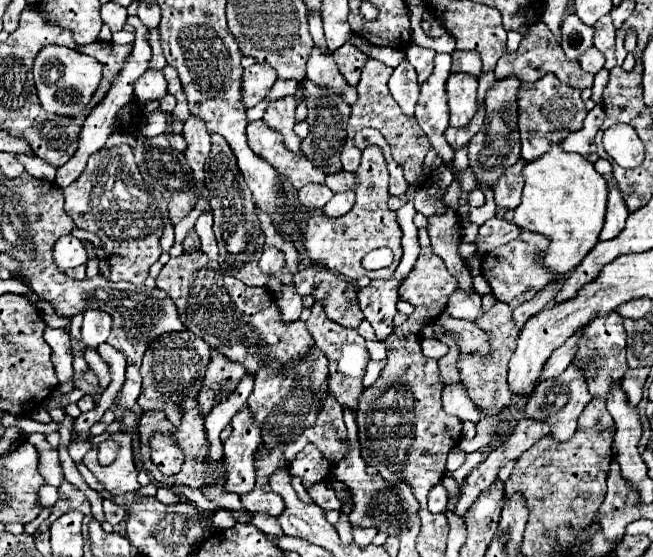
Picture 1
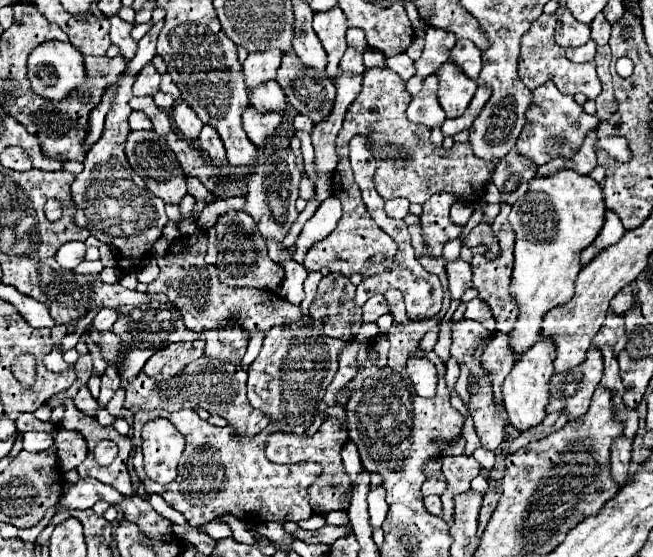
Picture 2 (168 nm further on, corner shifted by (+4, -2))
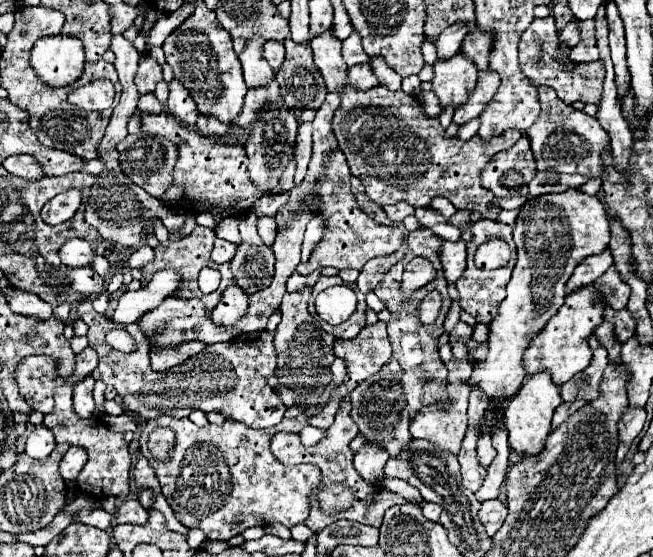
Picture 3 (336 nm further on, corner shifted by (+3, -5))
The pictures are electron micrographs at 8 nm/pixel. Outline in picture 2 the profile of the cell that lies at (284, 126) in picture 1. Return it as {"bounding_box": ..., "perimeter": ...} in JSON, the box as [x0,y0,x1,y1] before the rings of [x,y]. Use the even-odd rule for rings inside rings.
{"bounding_box":[250,80,288,114],"perimeter":[[[270,80],[268,84],[262,84],[256,88],[256,92],[250,92],[250,104],[258,112],[280,112],[284,114],[288,100],[284,96],[284,90],[276,80]]]}

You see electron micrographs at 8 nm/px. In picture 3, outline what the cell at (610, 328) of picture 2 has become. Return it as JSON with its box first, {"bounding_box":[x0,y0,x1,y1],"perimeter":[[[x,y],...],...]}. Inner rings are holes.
{"bounding_box":[607,309,635,343],"perimeter":[[[607,309],[607,313],[609,313],[609,321],[615,323],[615,335],[621,343],[625,343],[635,335],[635,319],[629,309],[621,309],[621,311]]]}

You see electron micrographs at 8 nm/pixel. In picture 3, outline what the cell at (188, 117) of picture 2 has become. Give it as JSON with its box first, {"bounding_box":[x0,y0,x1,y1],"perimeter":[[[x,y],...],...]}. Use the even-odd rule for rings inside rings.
{"bounding_box":[167,79,199,127],"perimeter":[[[173,79],[169,85],[169,99],[167,99],[167,109],[171,115],[175,115],[181,123],[185,123],[187,127],[195,127],[199,111],[197,105],[193,101],[193,97],[189,95],[189,91],[177,81]]]}

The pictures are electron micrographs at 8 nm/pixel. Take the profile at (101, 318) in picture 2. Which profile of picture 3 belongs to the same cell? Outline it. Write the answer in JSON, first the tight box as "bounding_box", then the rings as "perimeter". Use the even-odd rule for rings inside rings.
{"bounding_box":[113,269,181,325],"perimeter":[[[165,269],[155,275],[137,291],[127,291],[117,305],[117,311],[113,315],[115,323],[127,325],[137,323],[145,313],[157,309],[161,301],[171,297],[181,285],[181,273],[175,269]]]}

